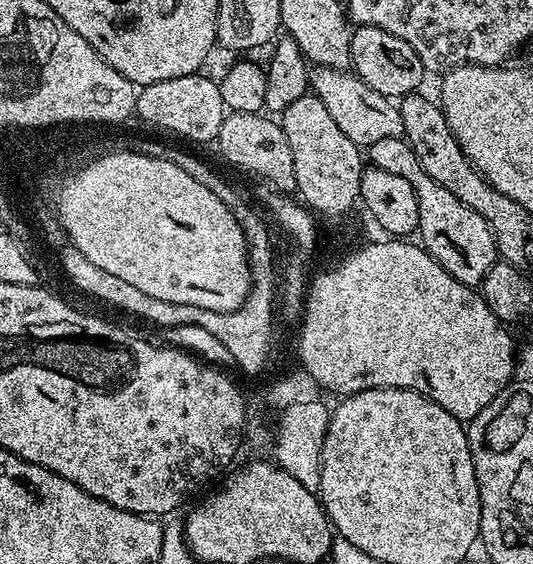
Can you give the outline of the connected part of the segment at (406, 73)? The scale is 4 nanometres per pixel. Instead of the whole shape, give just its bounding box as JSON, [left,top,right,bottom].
[350,25,426,99]

